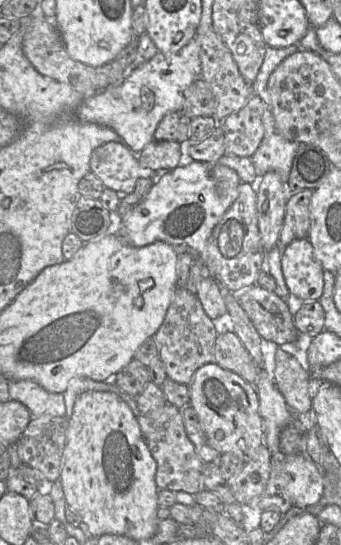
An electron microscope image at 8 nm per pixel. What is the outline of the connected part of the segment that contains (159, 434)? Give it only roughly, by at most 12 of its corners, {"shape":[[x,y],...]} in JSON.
{"shape":[[180,410],[137,421],[157,462],[159,490],[203,490],[204,462]]}

